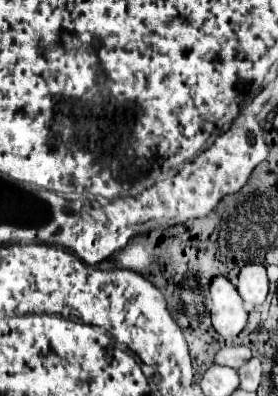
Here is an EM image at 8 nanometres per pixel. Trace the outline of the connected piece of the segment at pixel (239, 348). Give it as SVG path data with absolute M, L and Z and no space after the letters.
M232 345L232 347L222 347L216 357L214 357L214 363L218 365L228 365L232 369L238 369L242 367L248 359L252 357L250 349L246 345Z

